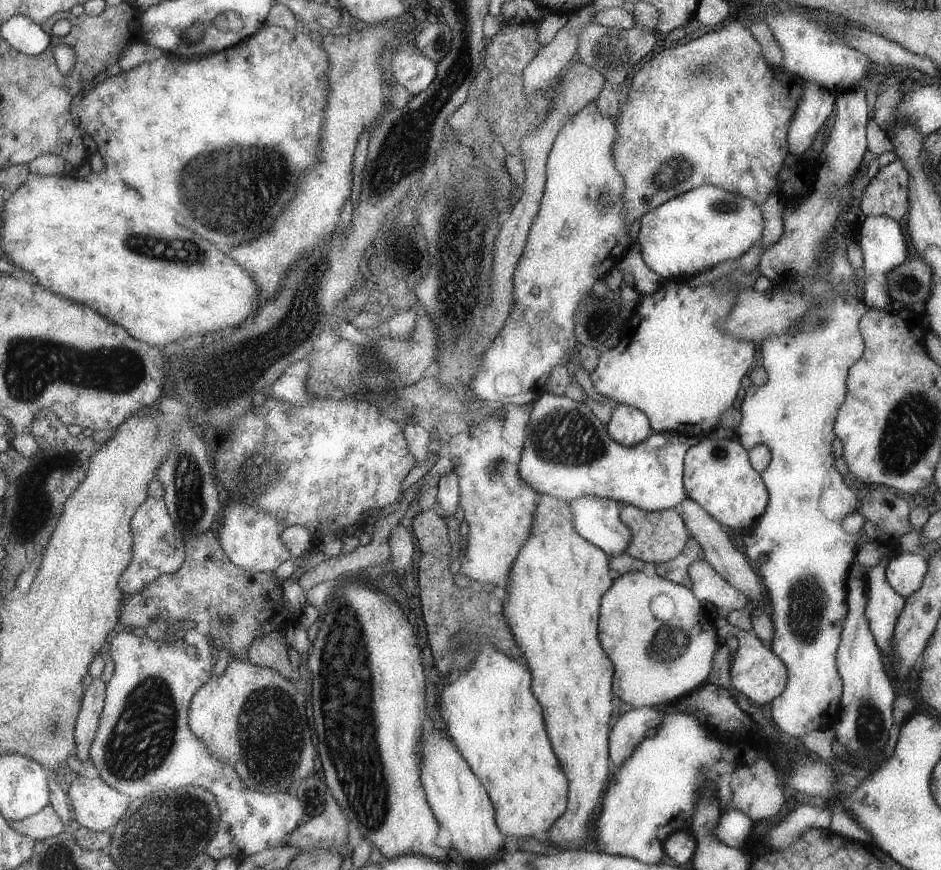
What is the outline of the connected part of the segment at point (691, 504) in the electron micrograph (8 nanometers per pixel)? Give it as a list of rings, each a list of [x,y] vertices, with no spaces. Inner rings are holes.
[[[689,497],[681,501],[675,508],[679,508],[683,522],[686,522],[687,530],[690,530],[691,536],[703,549],[704,559],[711,565],[711,568],[713,568],[725,582],[728,582],[733,588],[736,588],[739,592],[747,596],[747,598],[753,600],[754,608],[759,607],[761,603],[761,590],[763,589],[761,579],[758,574],[751,569],[746,557],[731,544],[731,540],[727,537],[726,529],[714,518],[711,518],[711,516],[707,514],[707,511],[704,511],[702,506],[699,506],[699,503],[696,503]]]

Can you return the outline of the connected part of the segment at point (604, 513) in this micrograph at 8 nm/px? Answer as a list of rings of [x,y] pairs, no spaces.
[[[583,495],[570,501],[572,522],[587,542],[612,557],[621,554],[630,544],[633,532],[619,520],[619,504],[614,499]]]

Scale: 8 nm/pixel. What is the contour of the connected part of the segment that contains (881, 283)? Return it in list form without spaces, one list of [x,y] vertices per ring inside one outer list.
[[[883,215],[866,216],[860,227],[859,246],[863,257],[863,286],[861,290],[861,300],[867,309],[888,308],[891,302],[889,291],[886,289],[886,276],[894,266],[901,265],[907,256],[905,250],[905,238],[901,234],[901,228],[897,221]]]

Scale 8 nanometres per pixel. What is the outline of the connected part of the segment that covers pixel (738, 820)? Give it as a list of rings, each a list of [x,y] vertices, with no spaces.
[[[741,811],[720,813],[718,826],[714,829],[716,839],[728,847],[744,848],[744,842],[751,836],[755,824]]]

